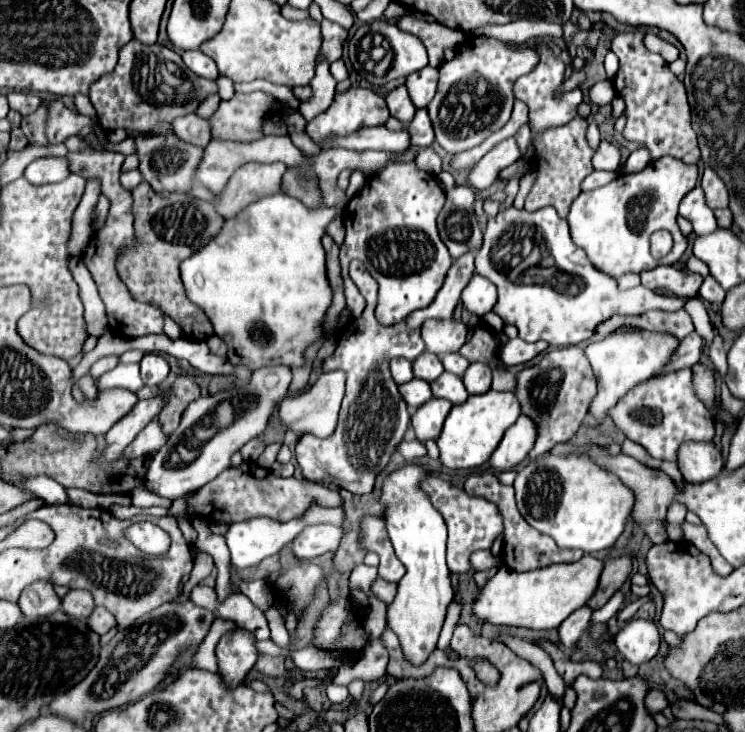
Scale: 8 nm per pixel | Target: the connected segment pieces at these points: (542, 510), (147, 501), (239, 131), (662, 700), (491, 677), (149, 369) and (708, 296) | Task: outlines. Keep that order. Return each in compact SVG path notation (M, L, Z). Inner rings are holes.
M544 454L544 458L536 458L518 470L518 476L514 480L514 490L516 490L518 510L532 528L536 528L542 534L552 536L560 548L582 550L586 554L610 548L616 542L616 538L622 534L626 518L634 506L632 490L624 486L616 478L616 474L606 472L600 466L596 466L588 456Z
M142 484L140 486L136 486L132 492L130 492L130 496L132 496L132 504L134 506L138 506L138 508L148 508L148 506L162 506L162 508L170 508L170 500L164 500L164 498L158 498L156 494L152 496Z
M266 92L234 94L228 102L220 102L218 110L210 116L212 140L230 140L230 142L252 142L260 140L264 132L260 126L262 120L276 106L276 98Z
M650 690L646 694L646 708L648 712L660 712L664 706L668 706L668 698L662 690Z
M476 662L474 664L474 668L476 668L476 672L478 672L478 676L480 676L480 680L484 680L484 682L496 682L498 680L498 672L496 672L496 668L492 666L492 664L488 664L488 662Z
M144 354L140 362L140 374L146 386L160 386L170 372L168 362L160 354Z
M706 276L704 278L704 284L702 284L702 288L700 288L698 294L706 302L712 302L712 304L722 304L724 302L724 296L726 296L726 292L722 290L722 286L712 276Z

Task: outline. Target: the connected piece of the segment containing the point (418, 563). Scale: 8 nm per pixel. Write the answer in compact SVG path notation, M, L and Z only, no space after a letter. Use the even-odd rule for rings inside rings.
M406 464L386 476L382 484L382 518L396 556L406 566L406 574L398 584L398 594L388 606L388 626L400 638L402 652L412 664L422 664L436 648L448 604L454 598L450 570L446 566L446 524L422 488L428 474L428 466Z

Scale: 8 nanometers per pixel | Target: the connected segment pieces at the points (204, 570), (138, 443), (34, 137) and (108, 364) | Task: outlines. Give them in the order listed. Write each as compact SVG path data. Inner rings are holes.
M200 552L194 560L194 566L190 574L190 579L183 585L181 595L176 601L183 602L188 600L190 592L194 586L198 585L207 576L209 576L213 567L213 558L207 553Z
M154 418L154 420L136 436L136 440L126 448L124 458L132 460L132 458L142 458L142 456L154 454L154 452L158 452L158 450L164 446L166 440L168 440L168 434L164 434L164 428L160 426L158 418Z
M42 102L40 108L38 108L34 114L22 118L20 128L22 128L22 132L26 134L26 138L28 138L30 144L42 144L42 146L48 144L48 140L46 140L46 130L44 130L46 114L48 114L48 104Z
M104 356L104 358L100 358L100 360L96 360L94 364L92 364L92 368L90 368L90 376L92 378L98 378L98 376L102 376L104 372L108 372L108 370L112 370L116 364L118 364L118 356Z

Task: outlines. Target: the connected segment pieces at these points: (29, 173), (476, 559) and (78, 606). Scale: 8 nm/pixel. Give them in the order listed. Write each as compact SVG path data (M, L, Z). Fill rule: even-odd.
M48 156L48 158L38 158L34 162L30 162L24 170L24 178L34 184L50 184L50 182L60 182L70 174L68 170L68 160L66 158L56 158L56 156Z
M476 550L476 552L472 552L470 566L472 566L474 572L478 572L478 570L490 570L490 568L494 568L498 564L500 564L498 558L492 556L490 550Z
M70 590L62 600L62 610L72 618L88 618L94 606L94 598L88 590Z

